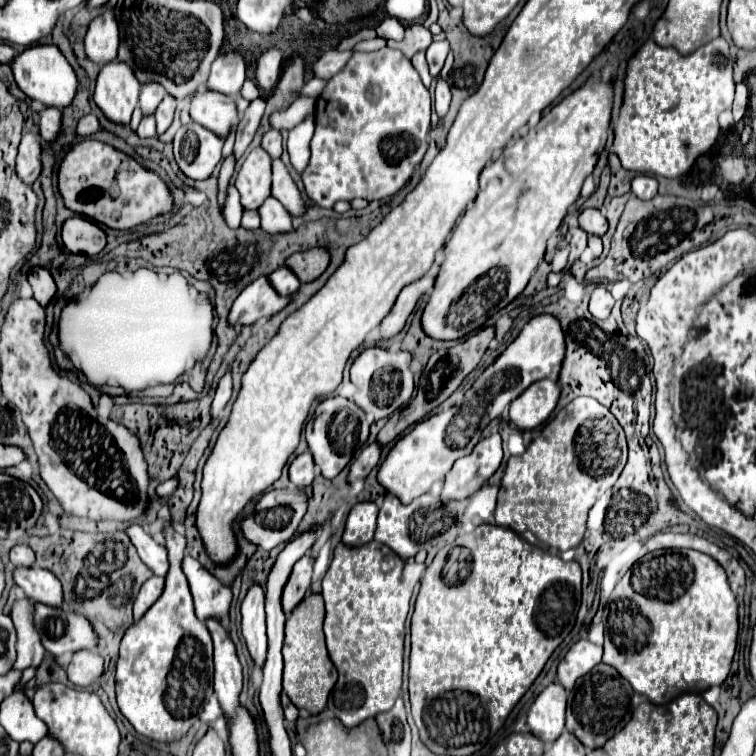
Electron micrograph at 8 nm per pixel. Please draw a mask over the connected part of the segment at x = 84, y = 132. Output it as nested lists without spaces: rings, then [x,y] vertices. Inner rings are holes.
[[[84,114],[80,120],[78,120],[78,126],[76,126],[76,134],[78,136],[90,136],[94,132],[100,130],[100,124],[96,120],[94,114]]]

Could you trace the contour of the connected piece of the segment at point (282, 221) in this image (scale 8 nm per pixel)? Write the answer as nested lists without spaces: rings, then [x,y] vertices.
[[[268,198],[266,204],[260,206],[260,218],[262,218],[262,230],[268,234],[282,234],[282,232],[290,232],[292,230],[292,216],[288,214],[288,210],[276,200],[276,198]]]

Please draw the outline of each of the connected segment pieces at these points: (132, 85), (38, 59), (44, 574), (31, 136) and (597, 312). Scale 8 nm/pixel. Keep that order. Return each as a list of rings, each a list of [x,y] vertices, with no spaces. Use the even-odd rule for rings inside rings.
[[[114,60],[112,64],[102,66],[92,98],[110,122],[128,124],[138,104],[138,94],[140,84],[132,76],[132,70]]]
[[[36,44],[26,48],[24,52],[16,54],[12,60],[12,72],[18,88],[34,100],[40,100],[42,104],[56,106],[56,108],[66,108],[66,104],[72,104],[72,98],[76,94],[76,74],[72,66],[66,62],[62,52],[54,44]]]
[[[40,566],[14,568],[14,582],[34,602],[52,604],[52,606],[62,604],[62,586],[60,586],[60,580],[52,572],[40,568]]]
[[[24,132],[18,156],[16,156],[16,174],[24,184],[34,184],[34,180],[40,176],[40,142],[34,132]]]
[[[598,284],[590,296],[590,312],[592,316],[596,316],[598,320],[604,320],[608,318],[610,310],[614,306],[614,298],[612,294],[608,292],[608,288],[604,284]]]

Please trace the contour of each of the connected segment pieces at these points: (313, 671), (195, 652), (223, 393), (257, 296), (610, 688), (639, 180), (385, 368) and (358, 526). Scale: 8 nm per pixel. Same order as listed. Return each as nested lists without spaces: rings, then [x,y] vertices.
[[[322,594],[306,596],[298,604],[298,608],[294,608],[292,614],[286,618],[286,640],[282,648],[282,654],[284,654],[282,688],[296,708],[306,708],[310,714],[318,714],[326,708],[328,694],[336,684],[336,668],[328,658],[322,620],[324,620]]]
[[[166,530],[166,550],[170,560],[170,570],[166,576],[164,596],[156,600],[156,604],[144,614],[142,620],[134,622],[122,638],[120,658],[116,666],[116,698],[120,712],[128,718],[128,722],[142,736],[158,742],[176,742],[180,740],[190,726],[198,720],[202,704],[212,686],[212,638],[204,622],[194,616],[192,596],[188,592],[188,582],[184,580],[184,572],[180,568],[180,560],[184,558],[186,538],[184,534]]]
[[[228,370],[220,382],[218,382],[218,388],[216,388],[216,396],[214,396],[214,404],[212,404],[212,416],[216,418],[218,412],[226,406],[226,402],[230,400],[232,396],[232,372]]]
[[[266,276],[254,280],[252,286],[244,288],[238,300],[232,304],[228,314],[228,324],[234,328],[252,326],[262,318],[272,318],[284,310],[292,300],[276,296],[276,290],[268,284]]]
[[[598,664],[596,668],[592,668],[592,672],[588,672],[588,676],[576,680],[574,694],[570,698],[566,712],[568,732],[572,732],[590,750],[604,746],[604,742],[614,734],[618,734],[632,718],[632,706],[630,706],[632,694],[634,694],[632,686],[618,674],[616,668],[608,664]]]
[[[638,174],[632,180],[632,192],[640,198],[640,200],[652,200],[658,192],[658,182],[654,176],[646,176],[646,174]]]
[[[372,346],[362,350],[350,368],[350,380],[356,386],[354,402],[366,412],[370,422],[376,422],[380,418],[388,418],[394,412],[402,410],[414,392],[414,380],[412,380],[412,370],[410,370],[412,354],[406,350],[390,352],[380,346]]]
[[[358,502],[346,518],[342,542],[348,546],[368,544],[374,538],[376,516],[378,516],[378,506],[374,502]]]

